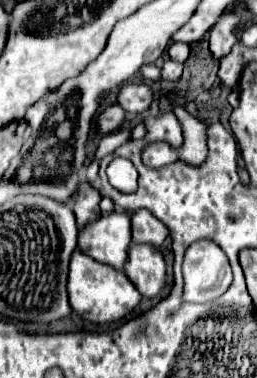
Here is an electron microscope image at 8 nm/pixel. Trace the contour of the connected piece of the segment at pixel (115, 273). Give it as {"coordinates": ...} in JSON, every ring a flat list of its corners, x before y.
{"coordinates":[[79,248,71,254,67,294,69,294,69,304,71,304,73,312,95,324,117,322,141,302,141,294,131,284,131,280,123,274,123,270,107,268,107,264,99,264,97,260,83,256,83,252,79,252]]}

